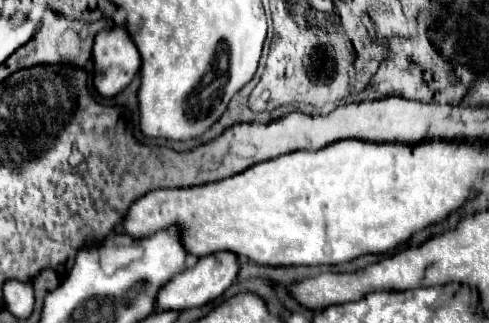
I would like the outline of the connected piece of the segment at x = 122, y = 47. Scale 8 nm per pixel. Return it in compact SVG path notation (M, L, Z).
M124 28L100 32L94 40L94 88L98 94L112 98L120 94L140 70L140 54Z

